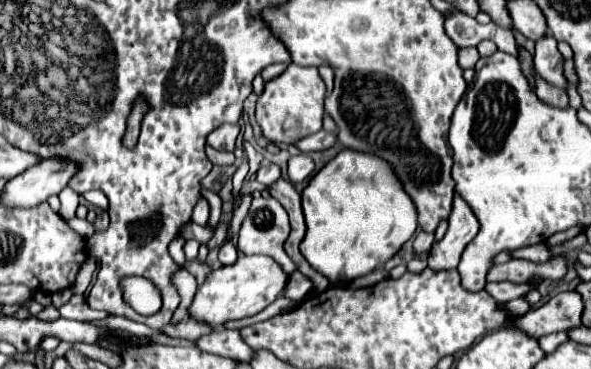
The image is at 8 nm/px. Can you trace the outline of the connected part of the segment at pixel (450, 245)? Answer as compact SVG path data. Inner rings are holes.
M454 194L452 214L448 218L446 236L432 246L428 254L428 266L432 270L454 270L460 262L464 248L478 234L478 220L460 194Z

